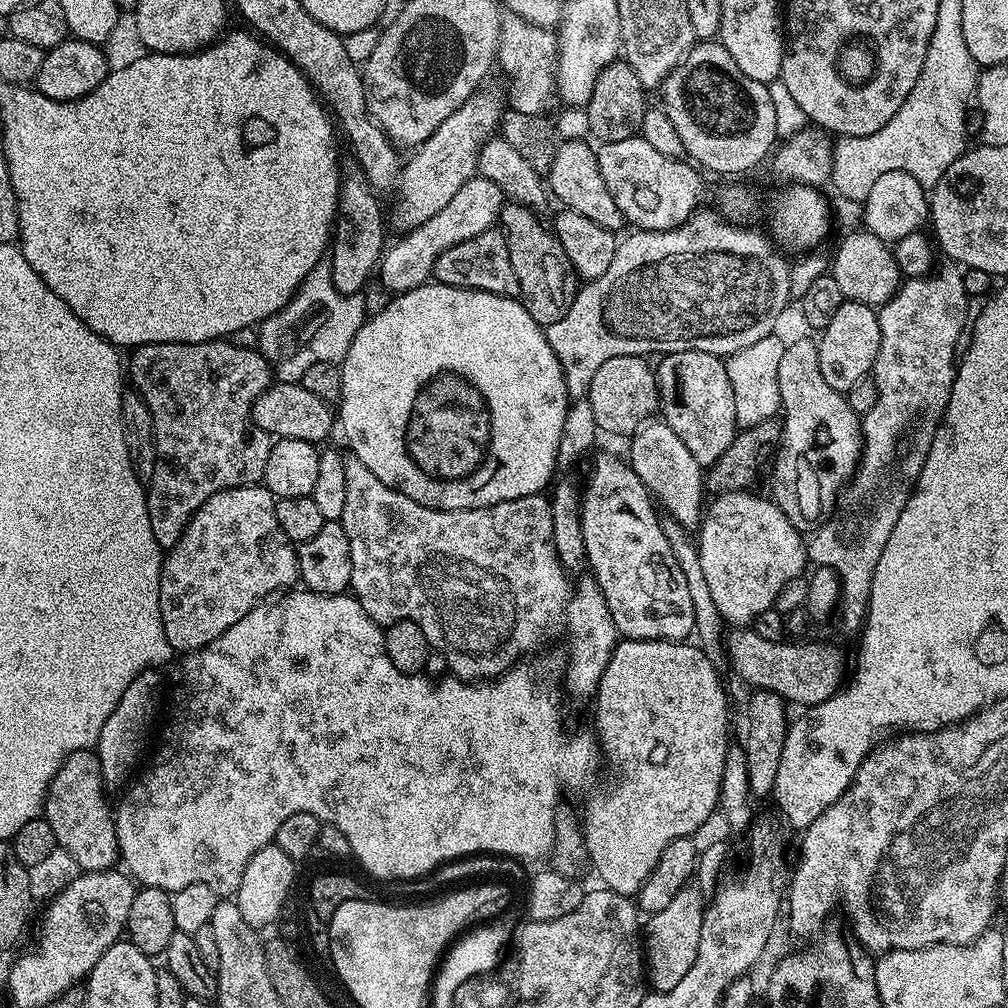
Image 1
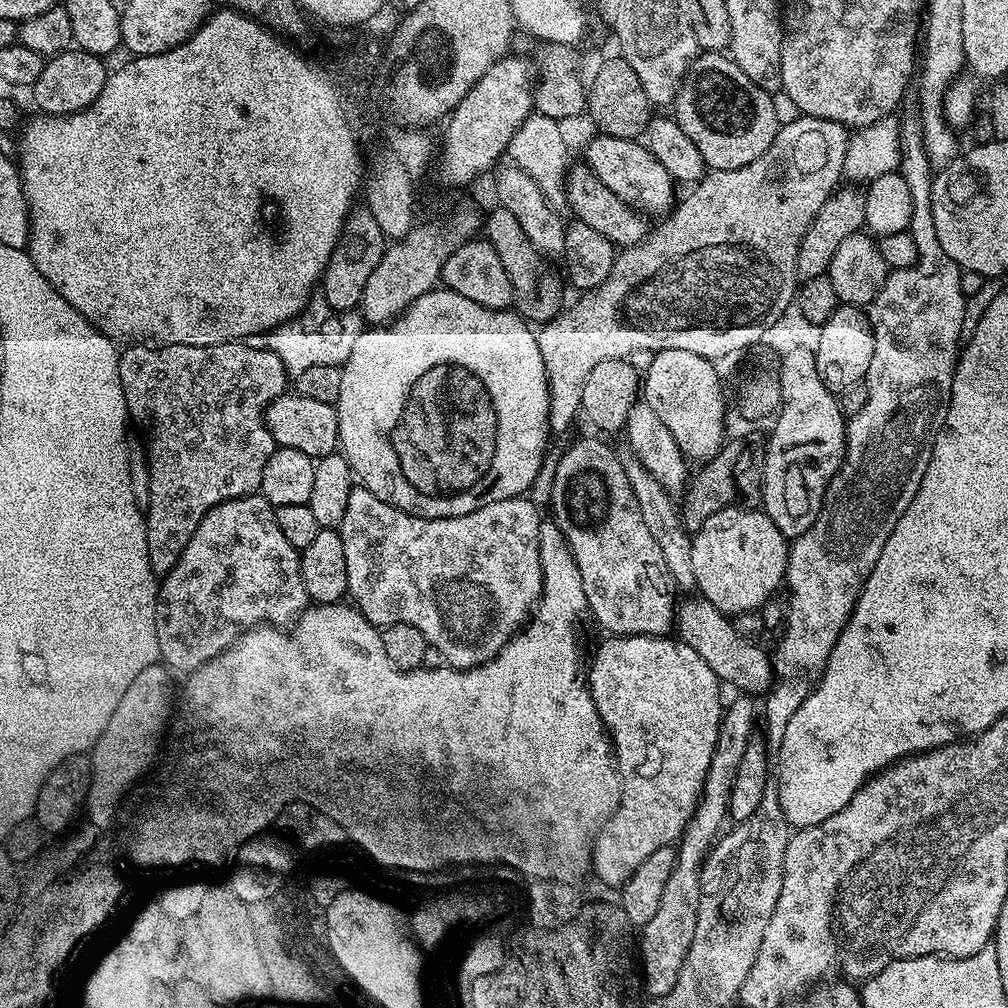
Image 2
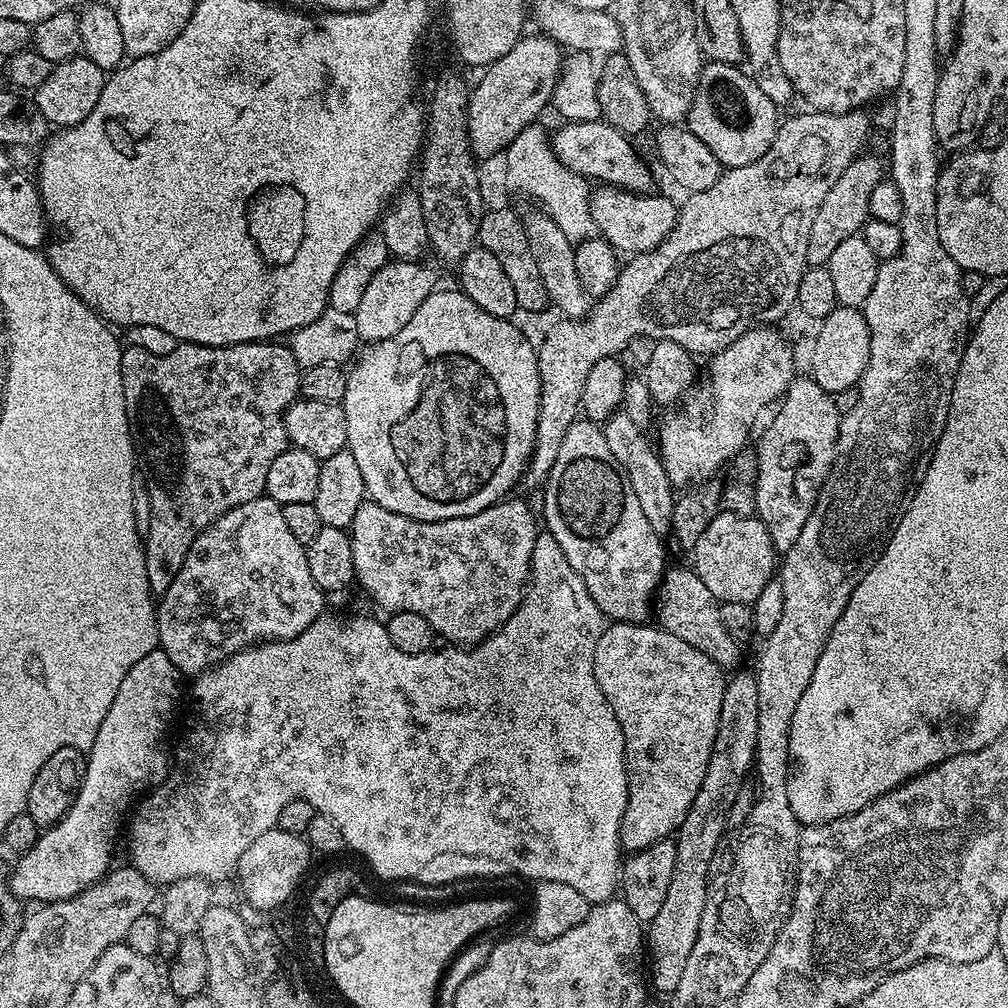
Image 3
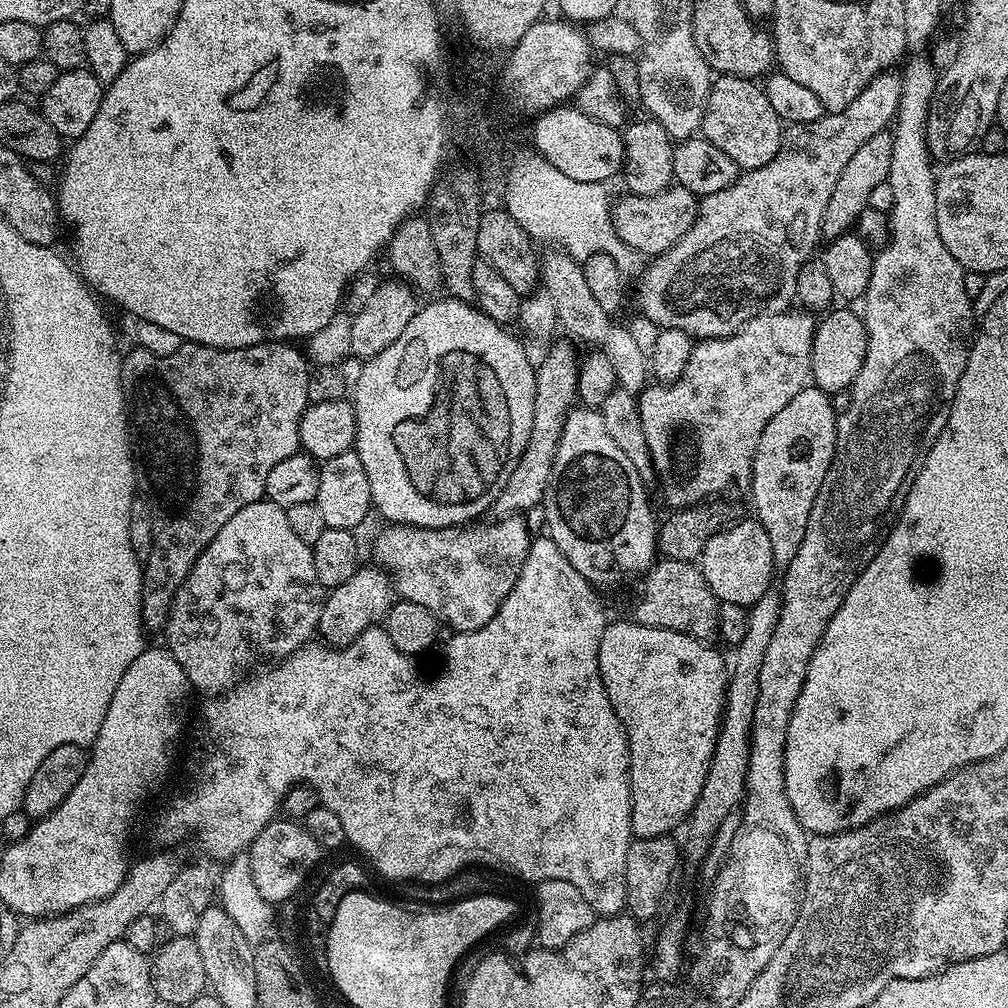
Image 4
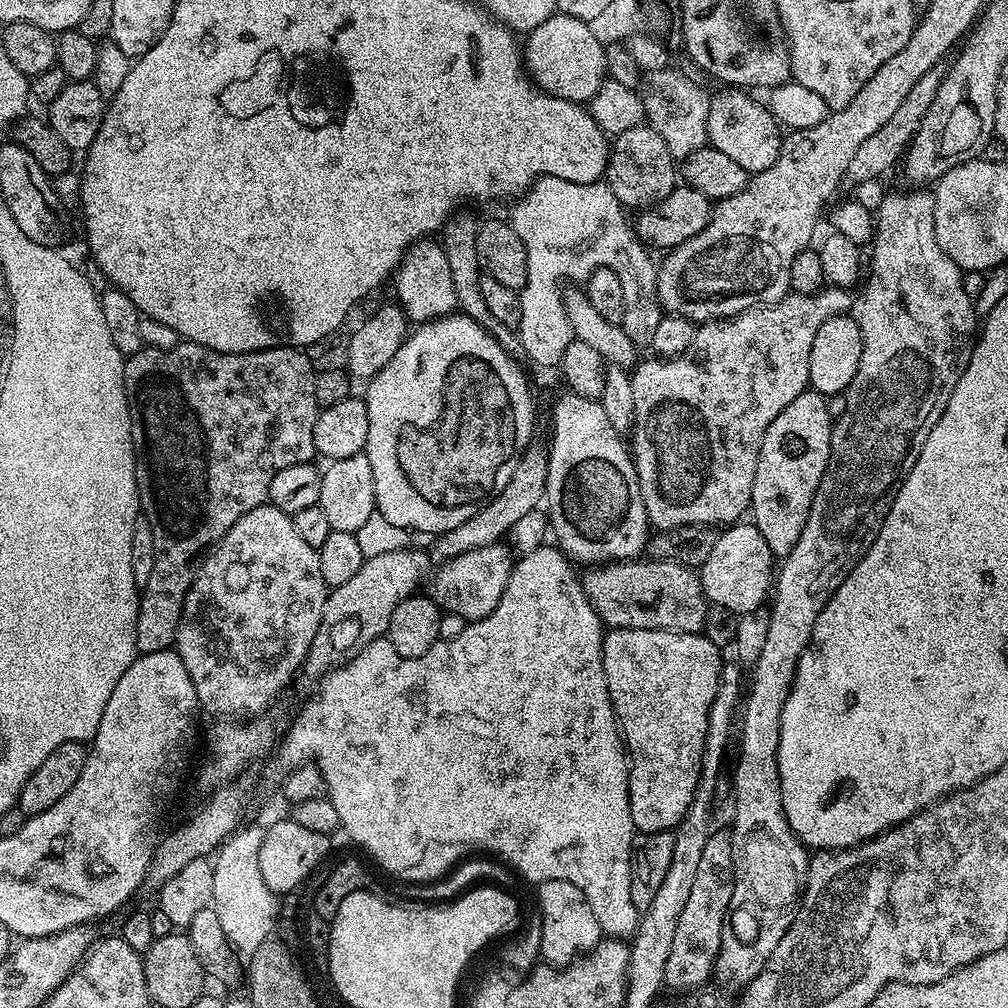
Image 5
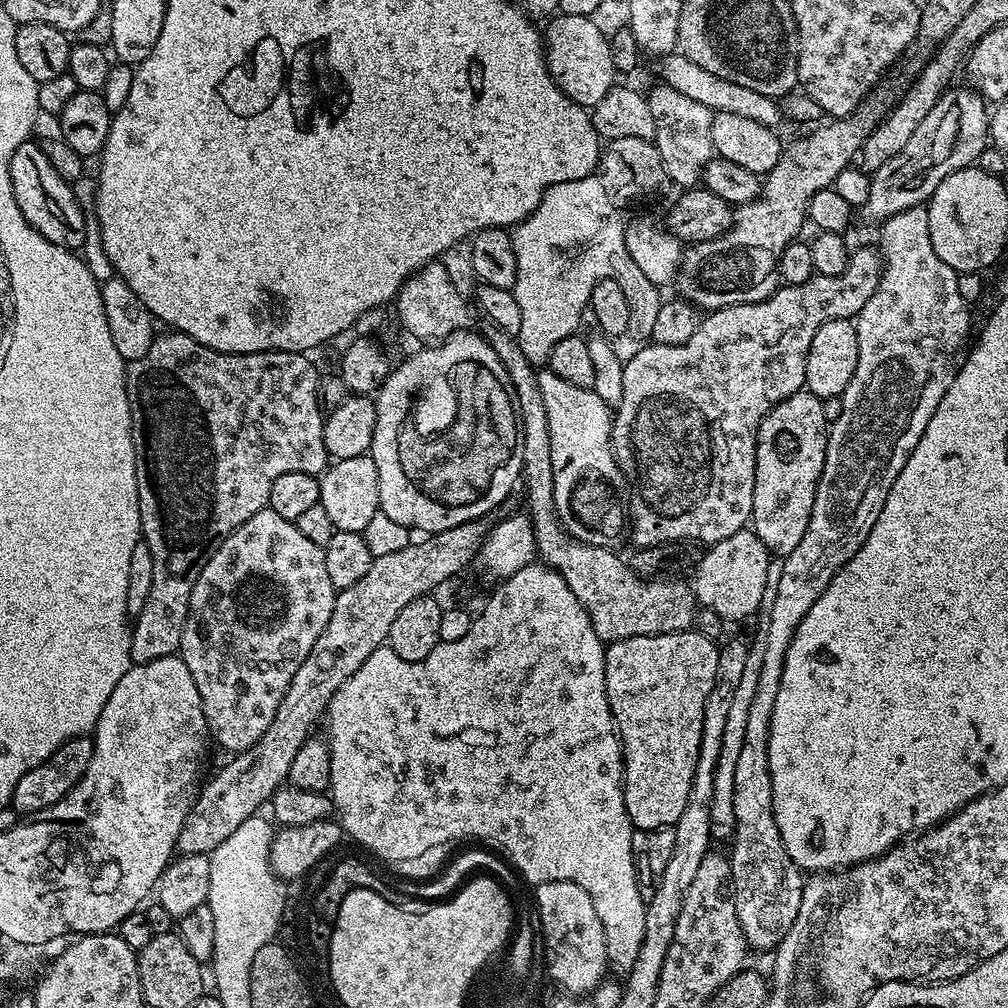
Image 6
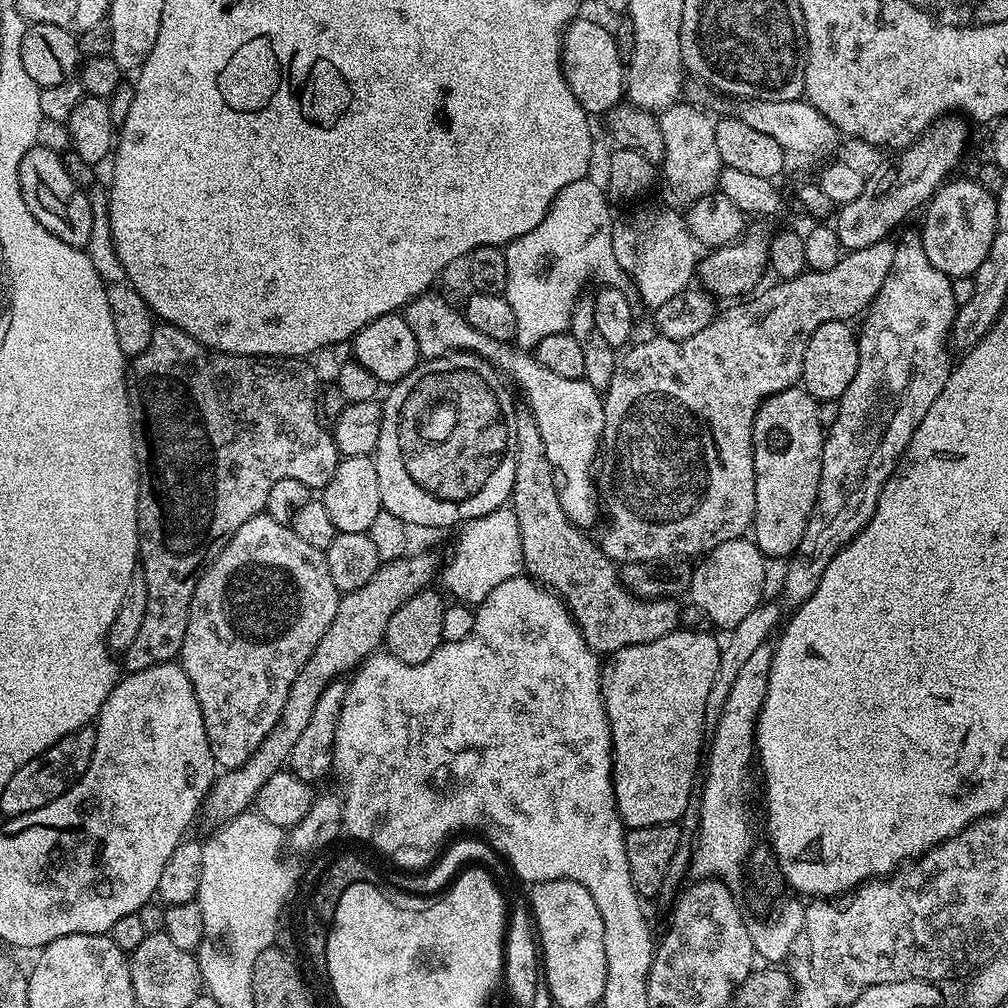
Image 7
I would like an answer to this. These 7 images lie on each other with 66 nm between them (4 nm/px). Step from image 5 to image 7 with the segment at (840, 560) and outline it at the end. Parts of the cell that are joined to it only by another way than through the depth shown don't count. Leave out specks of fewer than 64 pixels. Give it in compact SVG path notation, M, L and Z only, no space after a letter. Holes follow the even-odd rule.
M912 234L898 240L894 266L866 313L868 321L865 322L864 329L859 329L858 332L860 361L854 382L850 382L850 386L846 386L840 395L838 422L834 422L834 426L826 432L820 485L806 534L787 561L789 564L788 573L784 576L784 596L792 606L806 602L806 598L818 590L818 582L826 566L830 566L834 554L842 551L863 530L866 522L870 522L884 483L892 477L892 471L904 459L910 438L914 430L918 430L918 422L926 418L926 410L934 406L934 398L938 398L938 394L942 394L942 386L946 386L948 375L954 367L954 360L948 357L950 333L957 309L952 293L952 279L932 265L919 235Z

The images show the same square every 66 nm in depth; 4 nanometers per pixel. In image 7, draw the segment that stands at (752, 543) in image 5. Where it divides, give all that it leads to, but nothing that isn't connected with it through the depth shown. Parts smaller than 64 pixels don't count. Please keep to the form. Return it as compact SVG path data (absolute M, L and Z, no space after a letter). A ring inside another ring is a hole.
M741 538L722 542L722 546L707 553L697 563L700 565L696 569L691 569L691 603L699 606L717 629L727 630L738 626L738 622L742 622L750 610L760 607L765 599L764 563L766 557L756 545L755 539Z

